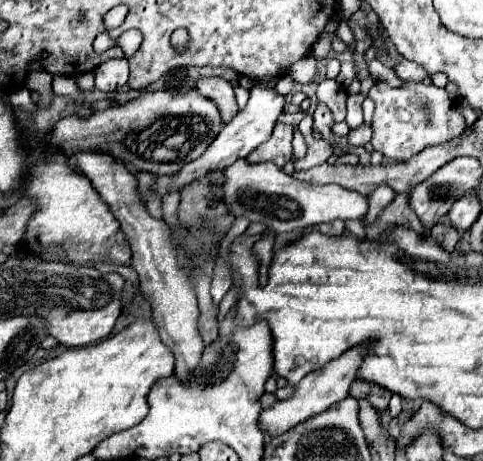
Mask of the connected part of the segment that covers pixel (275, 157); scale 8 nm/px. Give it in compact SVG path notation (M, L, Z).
M277 123L273 129L273 135L269 141L265 141L261 147L257 147L247 161L249 163L265 163L271 161L277 167L283 167L293 159L293 127L285 123Z

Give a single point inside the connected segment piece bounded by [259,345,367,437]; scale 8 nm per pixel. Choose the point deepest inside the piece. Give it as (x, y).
(317, 391)

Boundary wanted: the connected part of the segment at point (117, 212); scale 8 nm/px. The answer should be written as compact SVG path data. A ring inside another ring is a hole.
M79 151L75 155L75 161L79 169L91 179L93 187L101 195L101 199L109 205L115 219L119 219L123 233L129 239L129 245L133 249L133 269L139 273L139 289L143 291L145 299L149 301L153 309L153 321L159 329L161 341L171 347L175 355L175 375L187 377L201 361L201 353L205 343L201 341L197 319L197 299L195 291L189 283L189 275L179 267L177 251L173 249L171 229L163 219L153 219L145 205L141 203L137 195L137 179L127 171L127 167L113 159L109 153L97 153L97 151Z

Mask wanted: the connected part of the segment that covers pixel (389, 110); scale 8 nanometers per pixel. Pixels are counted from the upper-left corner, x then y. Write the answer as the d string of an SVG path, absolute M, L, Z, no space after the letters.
M407 81L401 89L391 89L385 83L375 83L369 91L369 97L375 101L371 145L391 161L407 161L425 147L445 143L461 135L465 129L465 121L457 105L449 99L445 89L435 87L433 83L425 85Z

